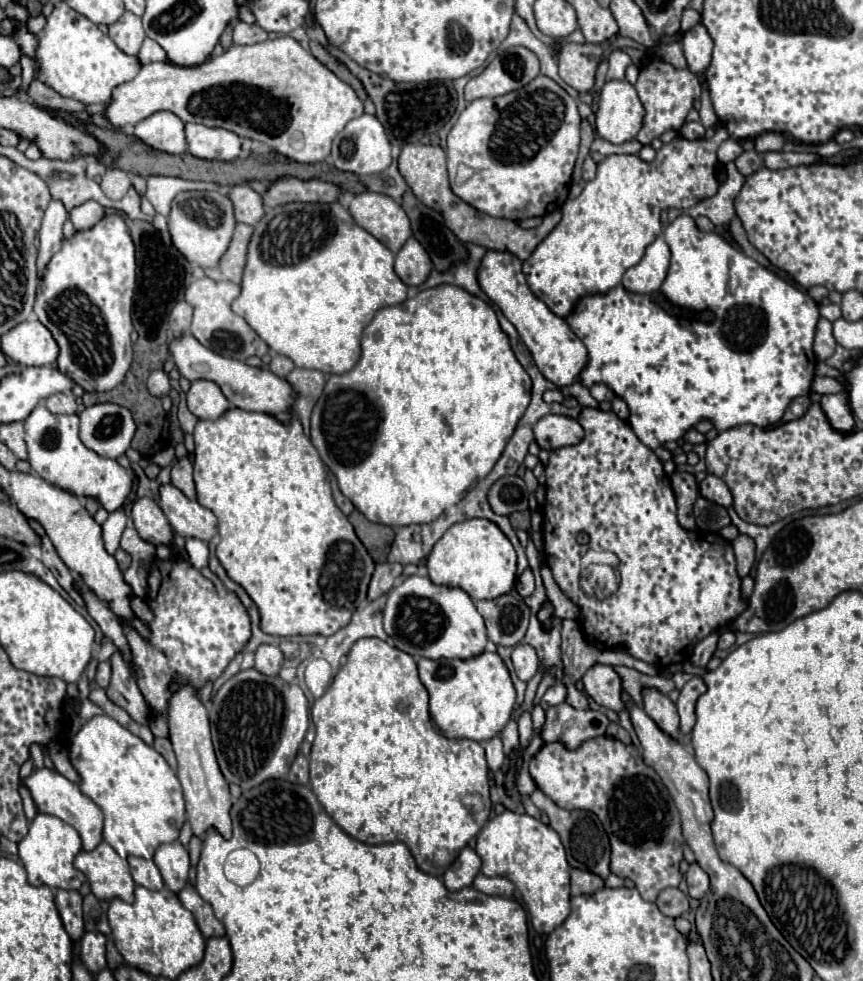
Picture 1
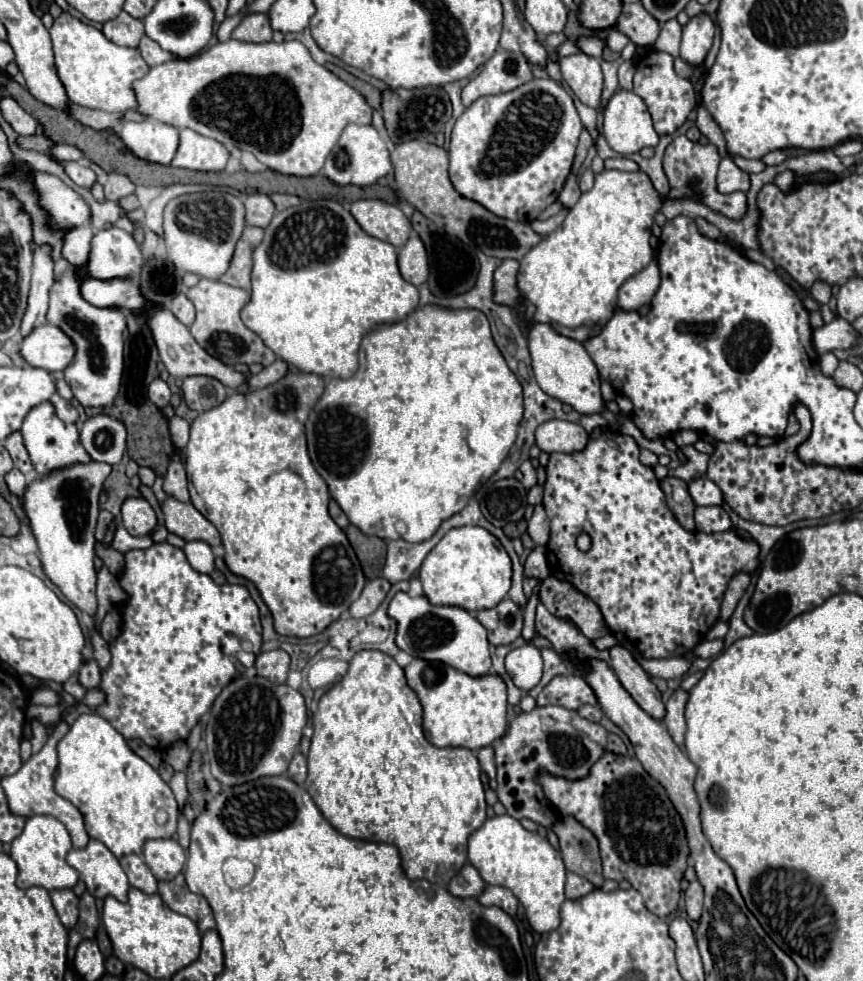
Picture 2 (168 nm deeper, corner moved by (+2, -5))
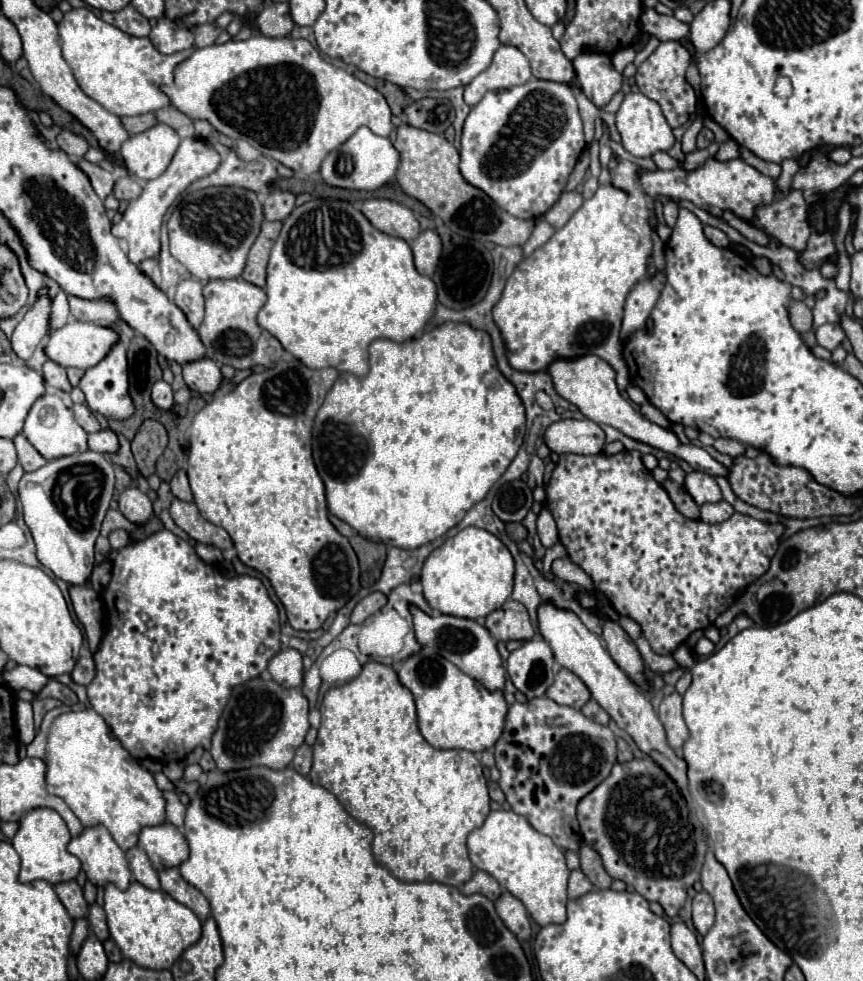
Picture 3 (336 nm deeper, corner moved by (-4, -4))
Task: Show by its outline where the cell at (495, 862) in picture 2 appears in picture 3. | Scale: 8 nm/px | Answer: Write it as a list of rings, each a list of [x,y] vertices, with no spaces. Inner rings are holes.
[[[513,810],[489,812],[485,824],[473,830],[467,838],[469,860],[477,870],[491,874],[503,890],[513,894],[539,926],[563,924],[567,904],[569,868],[565,854],[549,836],[539,834],[527,820]]]

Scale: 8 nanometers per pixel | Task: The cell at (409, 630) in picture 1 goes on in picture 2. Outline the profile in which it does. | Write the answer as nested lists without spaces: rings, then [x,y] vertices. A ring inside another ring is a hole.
[[[399,591],[387,609],[387,615],[397,621],[397,635],[395,645],[419,659],[427,661],[441,661],[447,663],[467,675],[479,677],[491,671],[491,657],[489,657],[489,641],[487,629],[477,621],[477,617],[461,607],[453,605],[431,605],[425,595],[411,597],[409,593]]]

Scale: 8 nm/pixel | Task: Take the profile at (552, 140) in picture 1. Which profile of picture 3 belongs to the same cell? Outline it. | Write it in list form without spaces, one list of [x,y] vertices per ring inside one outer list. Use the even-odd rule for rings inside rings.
[[[531,78],[527,84],[507,90],[487,92],[483,100],[471,108],[461,136],[461,174],[465,180],[495,200],[515,218],[535,220],[543,216],[561,196],[569,174],[585,148],[583,124],[577,112],[577,100],[569,86]]]

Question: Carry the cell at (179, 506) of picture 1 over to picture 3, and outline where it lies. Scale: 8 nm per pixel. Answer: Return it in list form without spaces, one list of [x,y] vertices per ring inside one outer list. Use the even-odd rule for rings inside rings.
[[[173,500],[173,504],[171,504],[169,510],[171,510],[171,516],[173,516],[175,524],[177,524],[181,530],[185,530],[193,540],[197,540],[197,542],[201,542],[201,544],[217,546],[217,548],[221,548],[221,550],[227,550],[227,548],[233,546],[231,536],[229,536],[223,528],[207,522],[207,520],[199,514],[195,502]]]

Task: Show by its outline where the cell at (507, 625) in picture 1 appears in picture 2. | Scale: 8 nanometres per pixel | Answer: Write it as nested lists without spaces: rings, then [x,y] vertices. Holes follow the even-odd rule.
[[[503,599],[499,605],[479,611],[477,619],[487,629],[489,643],[495,647],[511,645],[523,629],[523,609],[511,599]]]

